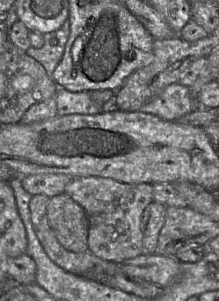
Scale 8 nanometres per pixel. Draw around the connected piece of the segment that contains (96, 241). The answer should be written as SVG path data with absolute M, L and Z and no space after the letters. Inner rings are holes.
M36 174L20 177L23 189L31 196L46 195L51 198L62 192L76 201L86 212L89 219L88 250L95 256L110 262L123 262L144 252L142 215L145 208L154 201L154 187L150 183L124 183L112 178L94 176L73 176L67 174Z

